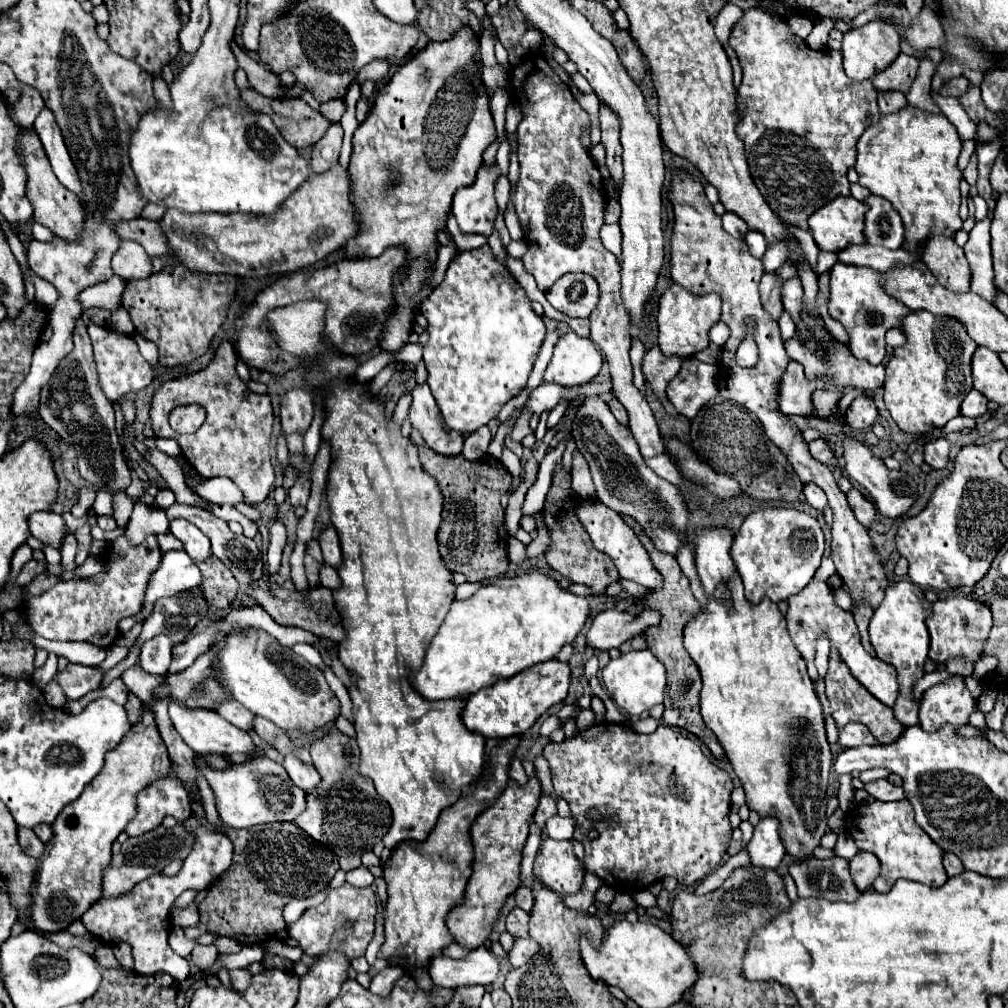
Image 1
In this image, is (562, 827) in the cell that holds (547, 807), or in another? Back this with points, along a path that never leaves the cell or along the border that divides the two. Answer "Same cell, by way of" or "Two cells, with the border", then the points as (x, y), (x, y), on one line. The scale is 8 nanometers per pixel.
Two cells, with the border (548, 838), (548, 832), (546, 831), (546, 823), (548, 823), (549, 818), (552, 818), (553, 816), (557, 815)

